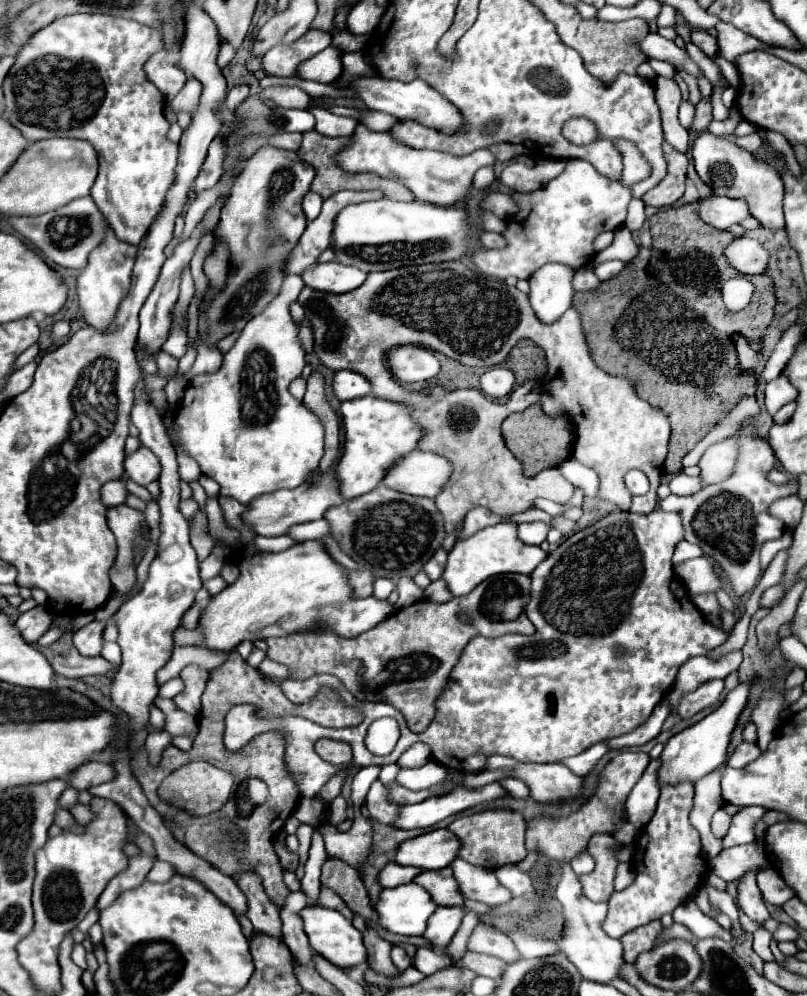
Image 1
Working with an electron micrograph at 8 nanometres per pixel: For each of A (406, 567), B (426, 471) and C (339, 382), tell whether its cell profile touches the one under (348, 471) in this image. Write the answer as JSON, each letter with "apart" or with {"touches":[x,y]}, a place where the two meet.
{"A":{"touches":[362,494]},"B":{"touches":[393,462]},"C":{"touches":[356,398]}}

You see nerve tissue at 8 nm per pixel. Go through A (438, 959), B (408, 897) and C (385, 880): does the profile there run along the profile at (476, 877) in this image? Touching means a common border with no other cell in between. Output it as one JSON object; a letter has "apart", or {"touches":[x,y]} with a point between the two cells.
{"A":"apart","B":"apart","C":"apart"}

